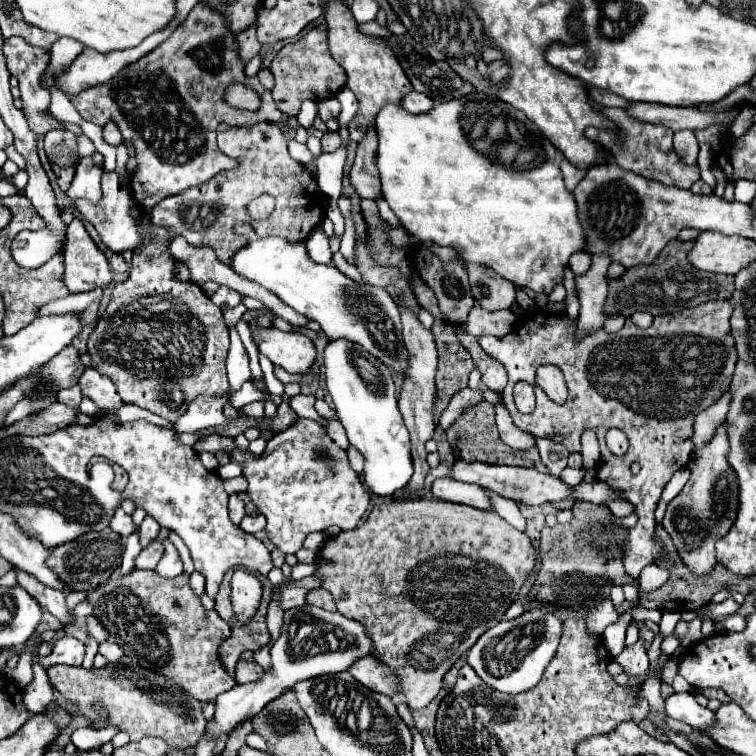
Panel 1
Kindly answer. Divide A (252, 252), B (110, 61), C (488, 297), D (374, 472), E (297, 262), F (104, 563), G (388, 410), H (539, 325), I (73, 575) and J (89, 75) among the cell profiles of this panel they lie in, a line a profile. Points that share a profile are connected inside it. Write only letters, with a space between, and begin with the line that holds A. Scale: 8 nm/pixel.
A E
B J
C
D G
F I
H

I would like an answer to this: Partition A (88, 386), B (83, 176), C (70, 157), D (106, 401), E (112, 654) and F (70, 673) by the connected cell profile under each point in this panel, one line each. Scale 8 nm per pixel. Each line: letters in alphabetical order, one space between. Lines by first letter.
A D
B
C
E
F

